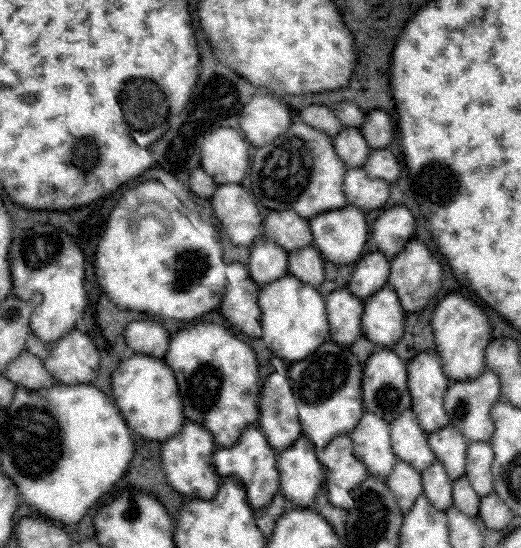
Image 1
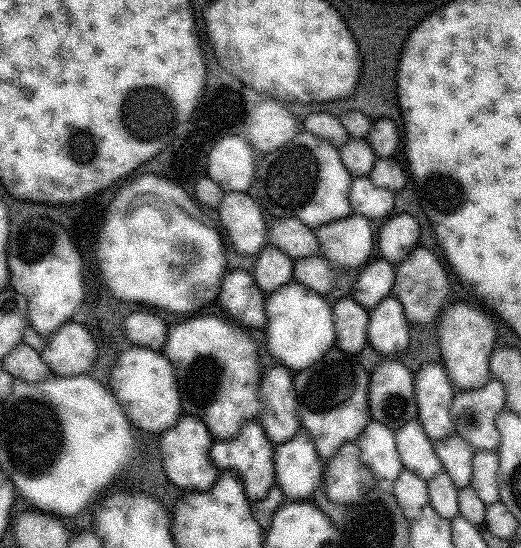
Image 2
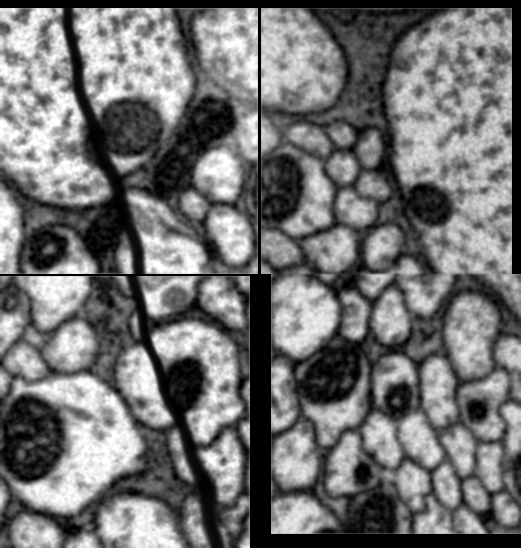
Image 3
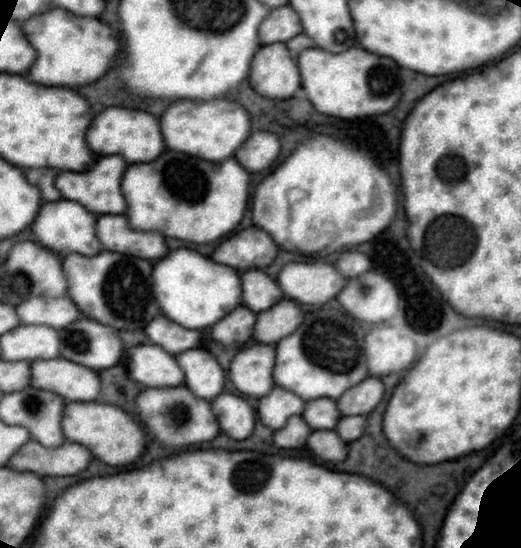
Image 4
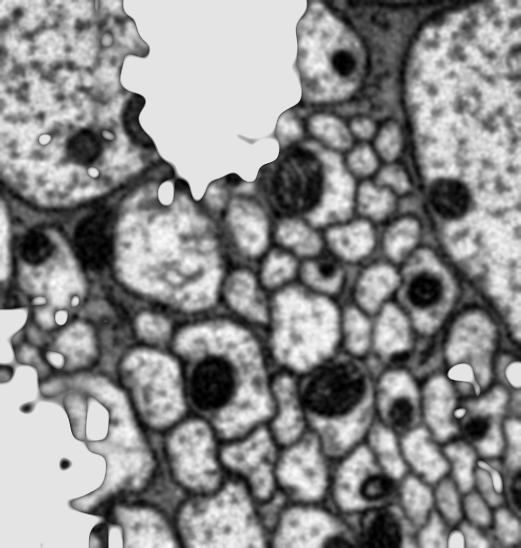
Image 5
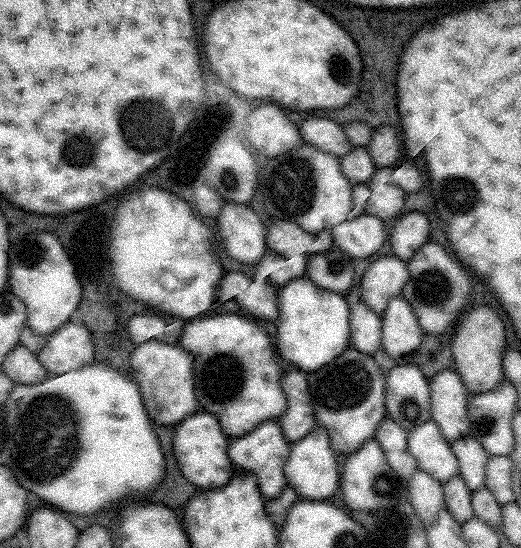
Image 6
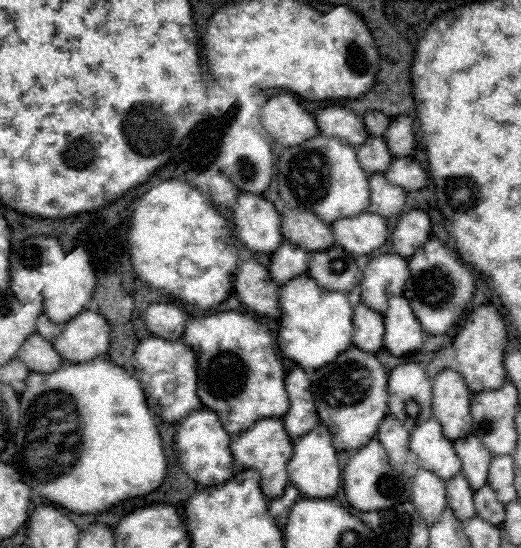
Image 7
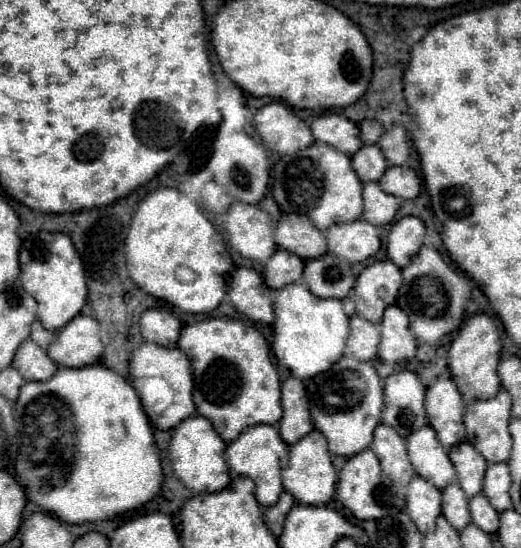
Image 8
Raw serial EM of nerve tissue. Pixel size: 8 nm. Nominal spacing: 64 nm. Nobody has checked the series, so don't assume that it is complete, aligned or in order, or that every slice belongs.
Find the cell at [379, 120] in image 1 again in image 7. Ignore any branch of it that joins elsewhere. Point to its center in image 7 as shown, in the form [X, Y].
[400, 140]

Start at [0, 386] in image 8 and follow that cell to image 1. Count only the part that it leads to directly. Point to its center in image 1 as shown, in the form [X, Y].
[3, 393]

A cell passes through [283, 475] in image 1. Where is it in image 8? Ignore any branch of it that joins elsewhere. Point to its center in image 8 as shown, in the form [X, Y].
[309, 476]

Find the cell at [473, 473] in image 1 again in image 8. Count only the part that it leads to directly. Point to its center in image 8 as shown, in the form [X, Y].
[497, 483]

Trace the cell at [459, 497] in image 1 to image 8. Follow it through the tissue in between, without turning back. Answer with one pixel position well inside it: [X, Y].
[485, 517]

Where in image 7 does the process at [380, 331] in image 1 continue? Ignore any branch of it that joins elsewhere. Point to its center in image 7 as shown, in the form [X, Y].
[403, 336]

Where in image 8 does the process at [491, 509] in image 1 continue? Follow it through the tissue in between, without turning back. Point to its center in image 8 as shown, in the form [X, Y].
[514, 533]

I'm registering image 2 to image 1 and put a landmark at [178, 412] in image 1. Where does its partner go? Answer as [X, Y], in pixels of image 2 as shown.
[174, 404]

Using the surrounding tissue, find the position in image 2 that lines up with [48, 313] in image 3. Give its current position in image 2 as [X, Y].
[47, 315]

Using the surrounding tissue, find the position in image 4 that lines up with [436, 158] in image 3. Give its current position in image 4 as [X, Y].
[292, 500]

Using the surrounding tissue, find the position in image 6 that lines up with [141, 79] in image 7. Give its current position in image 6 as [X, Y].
[141, 76]

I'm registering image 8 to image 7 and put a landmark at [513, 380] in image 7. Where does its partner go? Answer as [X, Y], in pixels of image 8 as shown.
[506, 387]

